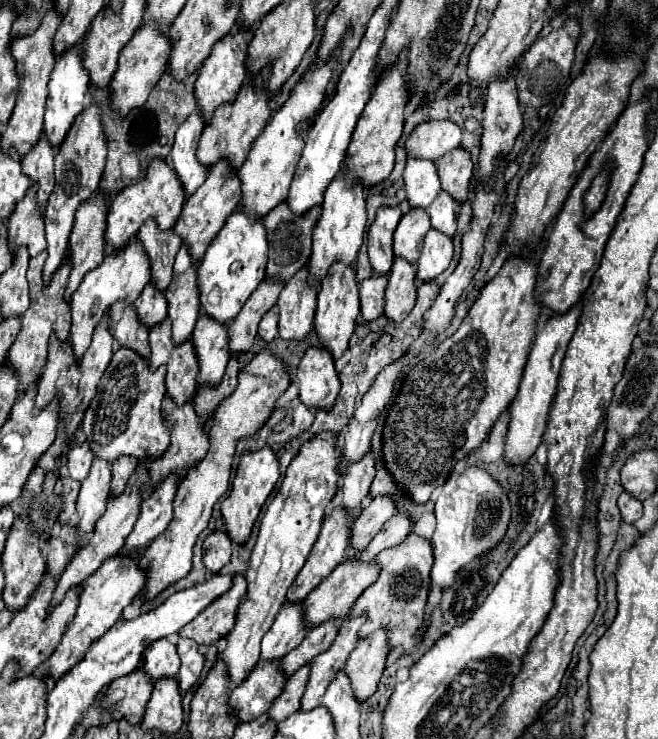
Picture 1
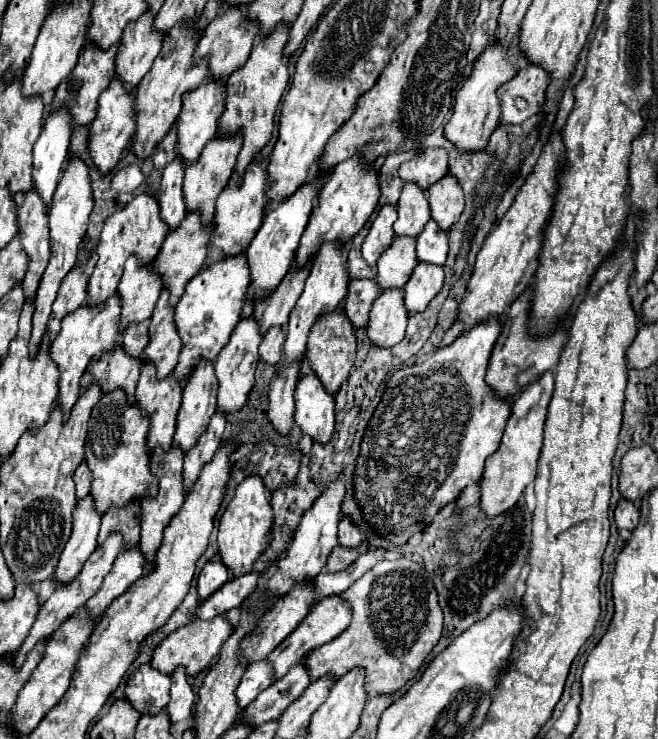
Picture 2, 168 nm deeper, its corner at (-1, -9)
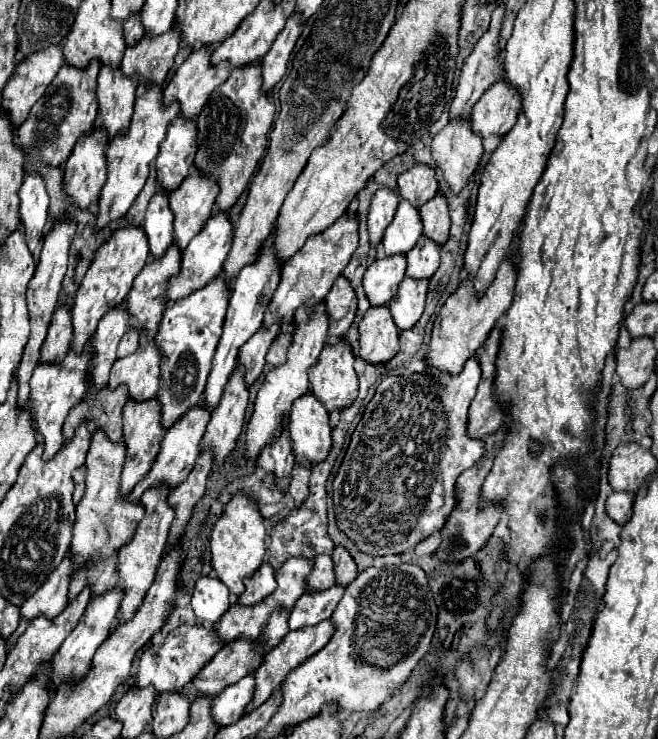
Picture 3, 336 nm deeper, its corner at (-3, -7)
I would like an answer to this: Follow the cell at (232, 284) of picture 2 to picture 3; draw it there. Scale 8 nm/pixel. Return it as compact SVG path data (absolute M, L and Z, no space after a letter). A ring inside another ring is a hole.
M223 277L211 279L205 287L189 293L181 301L167 305L163 321L159 325L159 333L155 337L159 349L163 351L163 365L161 365L161 385L157 399L163 405L163 419L161 423L169 429L189 407L201 401L211 361L221 339L221 329L227 313L231 297L231 287L225 283Z

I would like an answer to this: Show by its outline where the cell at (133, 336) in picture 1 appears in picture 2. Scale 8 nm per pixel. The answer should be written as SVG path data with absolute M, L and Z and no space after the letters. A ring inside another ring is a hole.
M123 347L119 351L107 351L103 353L101 359L93 361L91 367L87 369L87 373L81 379L81 393L97 383L101 387L103 393L107 391L115 391L115 389L123 389L123 393L127 395L127 403L135 401L135 385L141 373L141 363L137 357L127 357L123 353Z

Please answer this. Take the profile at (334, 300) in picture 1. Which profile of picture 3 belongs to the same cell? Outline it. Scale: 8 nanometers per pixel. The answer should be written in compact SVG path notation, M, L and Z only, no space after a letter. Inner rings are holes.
M341 339L335 345L325 345L317 363L309 369L311 391L327 411L345 409L357 399L359 383L353 363L353 349Z

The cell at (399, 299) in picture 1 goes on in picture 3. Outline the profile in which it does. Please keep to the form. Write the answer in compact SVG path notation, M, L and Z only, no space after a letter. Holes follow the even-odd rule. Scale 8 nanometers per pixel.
M387 305L369 307L359 323L359 355L367 363L387 363L399 351L399 327Z

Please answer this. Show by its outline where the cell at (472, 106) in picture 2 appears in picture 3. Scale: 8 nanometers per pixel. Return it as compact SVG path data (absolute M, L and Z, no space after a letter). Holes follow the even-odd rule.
M457 117L433 137L431 151L453 195L457 195L479 167L483 155L483 137L473 133L471 119Z

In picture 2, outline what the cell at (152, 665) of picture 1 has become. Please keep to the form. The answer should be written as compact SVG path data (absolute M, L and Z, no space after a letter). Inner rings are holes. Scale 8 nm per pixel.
M149 663L135 669L125 687L125 699L141 713L141 715L157 715L165 709L169 701L171 677L155 671Z

